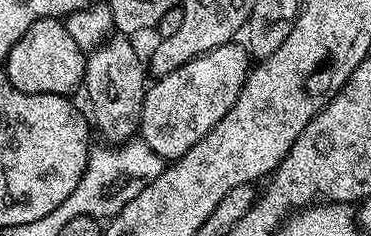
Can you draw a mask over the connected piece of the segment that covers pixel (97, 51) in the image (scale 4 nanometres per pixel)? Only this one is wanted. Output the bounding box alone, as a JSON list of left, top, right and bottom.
[82,34,146,146]

